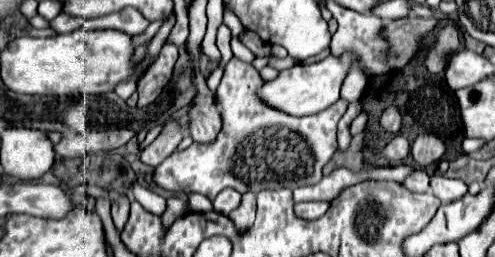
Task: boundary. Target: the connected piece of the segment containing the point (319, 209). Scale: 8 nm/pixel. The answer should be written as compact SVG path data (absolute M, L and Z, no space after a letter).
M308 201L308 203L296 203L296 205L294 205L294 213L296 213L300 219L306 219L306 221L318 219L318 217L322 217L326 211L328 211L328 203L324 203L324 201Z

